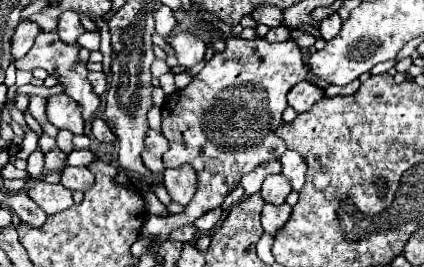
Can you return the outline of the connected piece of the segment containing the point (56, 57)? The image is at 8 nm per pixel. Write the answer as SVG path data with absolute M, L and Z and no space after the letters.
M40 32L36 36L36 42L34 46L30 48L30 52L16 60L16 68L20 70L34 70L34 68L44 68L48 70L48 74L56 74L60 78L60 82L66 86L64 92L68 92L68 96L72 96L80 108L82 108L82 118L84 122L92 122L98 108L100 108L100 98L92 92L90 84L88 84L88 70L86 70L86 64L84 62L78 62L78 46L70 46L70 44L64 44L60 38L58 38L58 32Z

